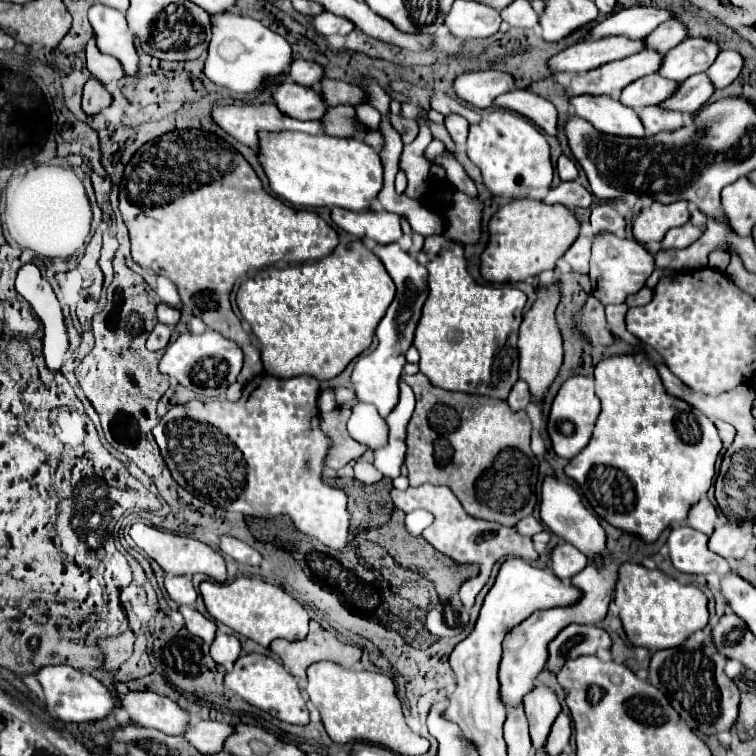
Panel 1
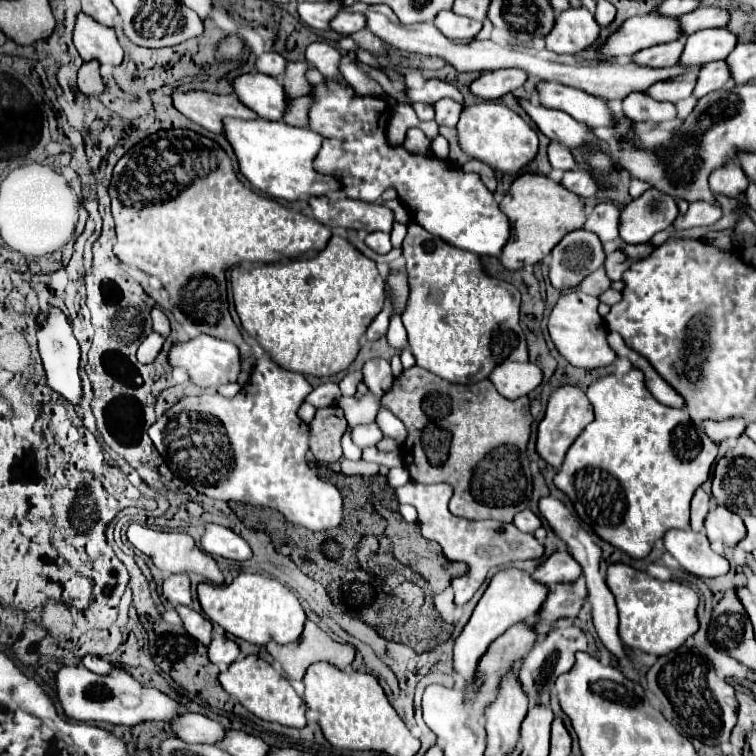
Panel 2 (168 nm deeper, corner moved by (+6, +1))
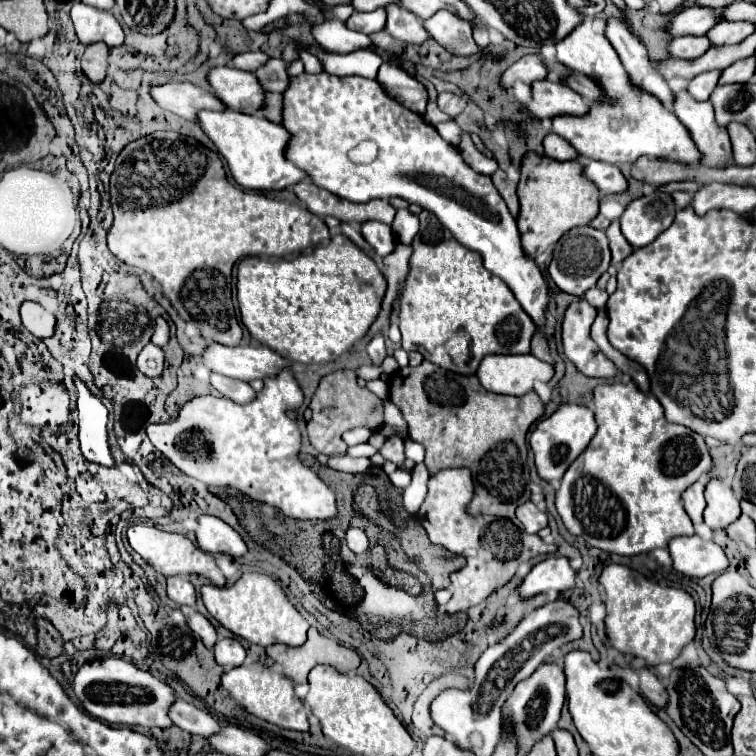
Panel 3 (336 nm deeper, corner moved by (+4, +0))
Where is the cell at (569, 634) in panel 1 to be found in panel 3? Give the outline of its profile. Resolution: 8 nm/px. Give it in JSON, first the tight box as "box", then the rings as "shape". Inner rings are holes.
{"box":[504,661,566,753],"shape":[[[544,661],[528,679],[516,685],[514,693],[504,703],[504,717],[516,723],[514,729],[516,729],[520,753],[528,751],[534,741],[556,729],[556,723],[560,719],[560,709],[564,705],[564,683],[566,683],[566,675],[562,663]]]}

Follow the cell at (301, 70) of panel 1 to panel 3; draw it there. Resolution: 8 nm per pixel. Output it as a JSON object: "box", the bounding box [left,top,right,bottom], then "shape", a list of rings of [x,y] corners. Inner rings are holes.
{"box":[232,53,270,71],"shape":[[[240,53],[232,59],[232,67],[242,71],[256,71],[260,65],[264,65],[270,57],[266,53]]]}

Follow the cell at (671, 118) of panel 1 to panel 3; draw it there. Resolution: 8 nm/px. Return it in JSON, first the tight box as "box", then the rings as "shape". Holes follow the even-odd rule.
{"box":[606,17,674,111],"shape":[[[610,17],[606,21],[606,37],[616,49],[620,61],[624,63],[624,69],[628,71],[628,77],[632,79],[632,85],[640,91],[648,91],[650,95],[656,95],[660,103],[668,107],[668,111],[674,109],[674,93],[668,87],[668,83],[650,67],[650,59],[646,55],[646,49],[640,45],[636,37],[630,35],[628,27],[622,19]]]}

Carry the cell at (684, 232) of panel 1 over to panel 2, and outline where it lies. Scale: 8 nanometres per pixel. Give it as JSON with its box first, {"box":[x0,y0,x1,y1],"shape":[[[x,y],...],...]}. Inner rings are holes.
{"box":[674,202,722,230],"shape":[[[690,202],[690,208],[686,214],[678,216],[674,226],[678,230],[686,230],[686,228],[694,228],[694,226],[712,226],[716,220],[722,218],[722,208],[710,202]]]}

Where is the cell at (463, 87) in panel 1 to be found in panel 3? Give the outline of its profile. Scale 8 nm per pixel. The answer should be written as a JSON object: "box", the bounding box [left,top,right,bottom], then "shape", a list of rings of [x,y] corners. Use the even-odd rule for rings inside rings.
{"box":[500,55,548,89],"shape":[[[526,55],[520,57],[516,63],[512,63],[500,77],[500,87],[508,89],[512,87],[514,81],[524,81],[524,83],[534,83],[538,79],[546,79],[548,71],[542,65],[542,59],[538,55]]]}

